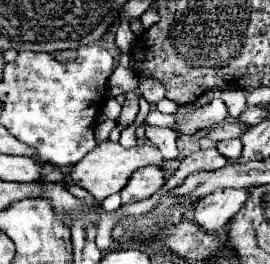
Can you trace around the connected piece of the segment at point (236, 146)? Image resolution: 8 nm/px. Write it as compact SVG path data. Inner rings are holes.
M232 138L232 140L218 142L216 148L218 148L218 152L220 152L222 156L226 156L230 162L236 162L236 160L240 158L240 154L242 154L242 142L240 142L240 138Z

